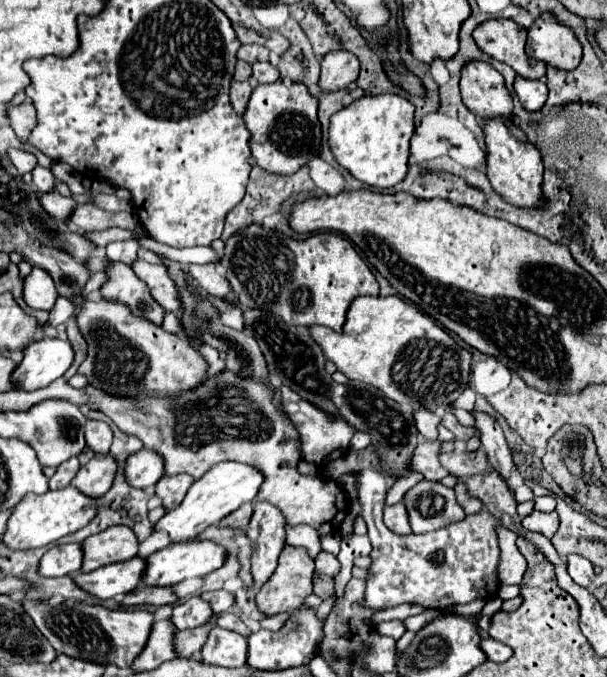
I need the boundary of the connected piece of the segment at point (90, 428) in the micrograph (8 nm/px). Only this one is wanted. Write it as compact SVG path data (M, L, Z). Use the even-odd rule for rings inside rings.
M87 420L85 440L87 440L87 446L89 446L95 454L107 454L109 448L111 448L113 432L111 432L109 424L105 424L105 422L101 422L101 420Z

